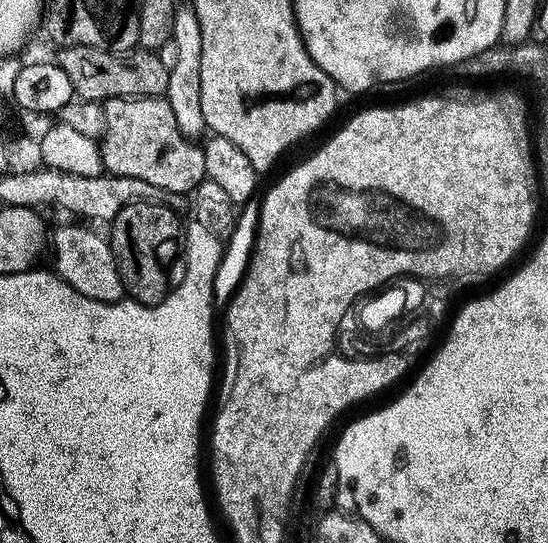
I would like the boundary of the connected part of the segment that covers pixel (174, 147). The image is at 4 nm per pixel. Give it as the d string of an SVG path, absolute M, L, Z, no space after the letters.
M159 97L103 102L104 135L99 142L104 168L113 177L145 180L168 193L192 195L207 178L206 155L179 130L167 99Z

